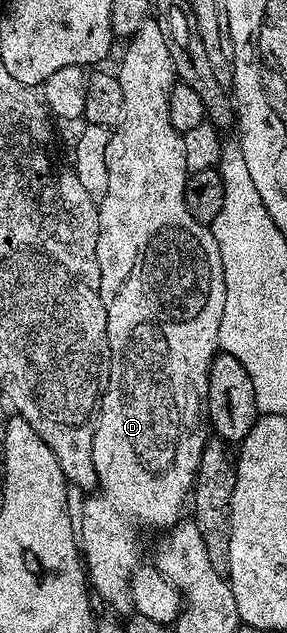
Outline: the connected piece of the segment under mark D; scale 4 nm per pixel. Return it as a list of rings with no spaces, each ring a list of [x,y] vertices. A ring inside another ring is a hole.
[[[146,18],[145,24],[128,40],[125,52],[121,55],[121,68],[115,71],[119,85],[123,89],[123,117],[119,130],[106,145],[107,191],[99,199],[97,216],[99,217],[99,237],[95,245],[95,257],[99,261],[99,293],[103,301],[103,309],[107,309],[107,341],[109,342],[109,383],[101,397],[101,405],[97,409],[97,432],[93,438],[93,464],[97,474],[97,487],[101,495],[93,495],[81,507],[79,515],[79,547],[83,552],[83,562],[87,572],[87,583],[105,603],[110,603],[117,611],[128,612],[133,606],[129,592],[129,579],[137,570],[141,559],[141,531],[139,527],[173,527],[182,518],[181,510],[186,510],[193,484],[197,477],[197,466],[205,448],[207,438],[207,419],[203,412],[207,407],[209,394],[207,381],[214,355],[219,348],[219,321],[223,321],[223,301],[225,300],[225,274],[223,261],[219,257],[219,245],[215,245],[212,230],[206,224],[195,221],[187,209],[185,200],[185,182],[189,179],[187,156],[183,149],[183,134],[171,125],[169,102],[171,89],[175,82],[171,52],[167,49],[167,41],[163,41],[163,33],[157,20]]]

